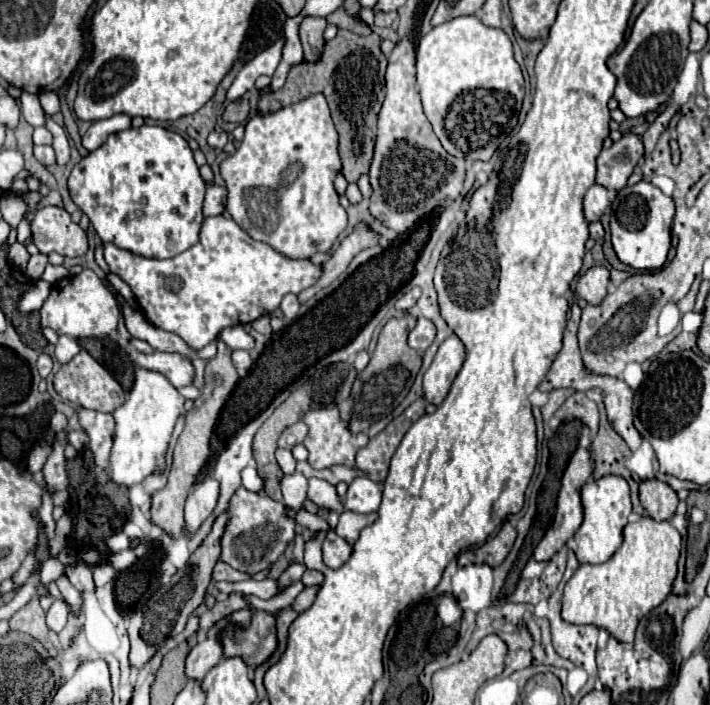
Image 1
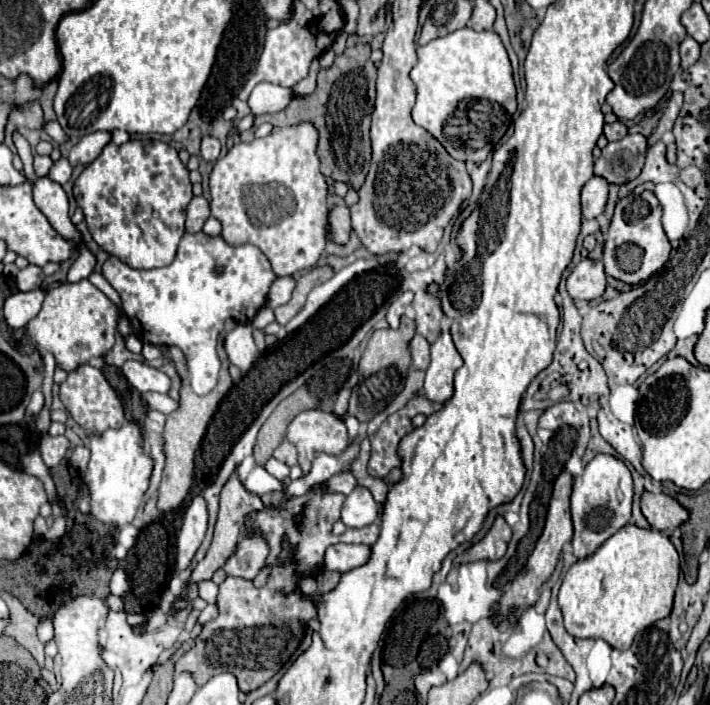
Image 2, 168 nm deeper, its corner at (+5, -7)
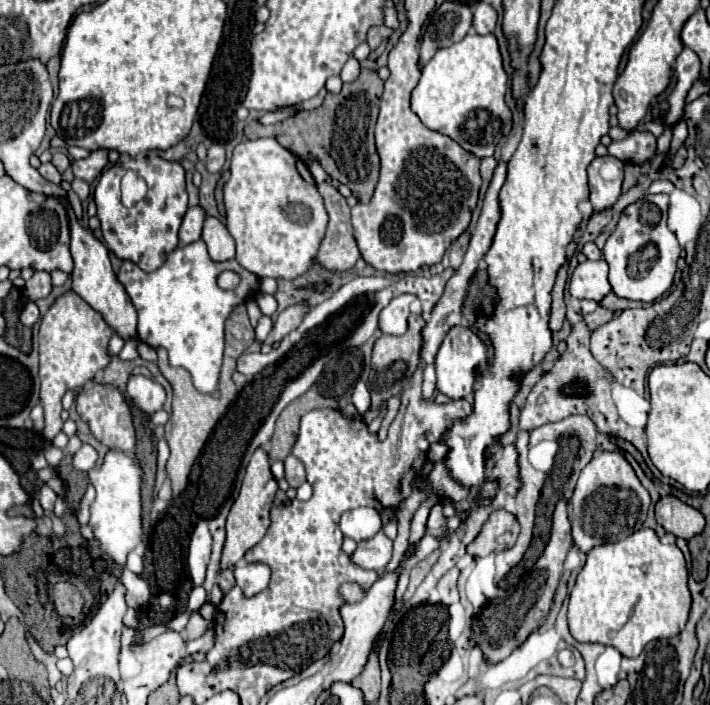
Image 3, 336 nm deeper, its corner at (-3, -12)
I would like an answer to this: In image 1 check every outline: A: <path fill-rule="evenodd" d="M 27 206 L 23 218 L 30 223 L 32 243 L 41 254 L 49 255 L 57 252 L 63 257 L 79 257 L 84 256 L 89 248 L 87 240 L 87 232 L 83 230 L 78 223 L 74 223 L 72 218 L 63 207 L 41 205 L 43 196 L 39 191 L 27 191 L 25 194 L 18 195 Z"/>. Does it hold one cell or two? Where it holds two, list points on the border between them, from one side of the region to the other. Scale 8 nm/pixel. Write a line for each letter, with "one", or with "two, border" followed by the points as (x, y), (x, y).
A: one

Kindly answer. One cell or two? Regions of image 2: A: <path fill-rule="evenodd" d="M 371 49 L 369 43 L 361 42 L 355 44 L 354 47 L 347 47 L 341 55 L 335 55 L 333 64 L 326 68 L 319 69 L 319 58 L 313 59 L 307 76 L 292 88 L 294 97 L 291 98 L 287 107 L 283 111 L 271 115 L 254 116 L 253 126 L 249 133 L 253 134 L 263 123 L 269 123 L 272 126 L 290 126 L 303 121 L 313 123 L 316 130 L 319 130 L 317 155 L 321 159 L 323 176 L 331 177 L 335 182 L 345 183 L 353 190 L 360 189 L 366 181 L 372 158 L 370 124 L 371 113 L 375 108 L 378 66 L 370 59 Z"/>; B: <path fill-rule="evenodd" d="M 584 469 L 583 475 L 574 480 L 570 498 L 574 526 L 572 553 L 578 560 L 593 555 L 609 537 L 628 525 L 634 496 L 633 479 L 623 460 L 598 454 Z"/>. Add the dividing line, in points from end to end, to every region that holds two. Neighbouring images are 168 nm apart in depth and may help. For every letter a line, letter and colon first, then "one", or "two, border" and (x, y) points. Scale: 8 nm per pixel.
A: two, border (319, 69), (315, 78), (315, 88), (309, 94), (294, 96)
B: one

